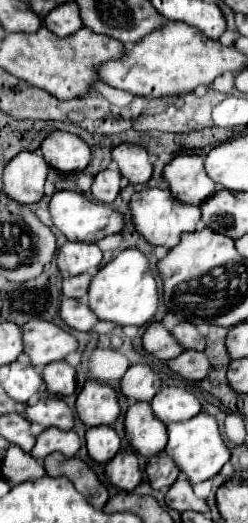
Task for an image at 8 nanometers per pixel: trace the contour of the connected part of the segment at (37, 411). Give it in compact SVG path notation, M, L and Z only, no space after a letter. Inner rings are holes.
M53 395L41 397L35 405L27 405L25 417L43 427L57 427L63 431L73 429L73 411Z

